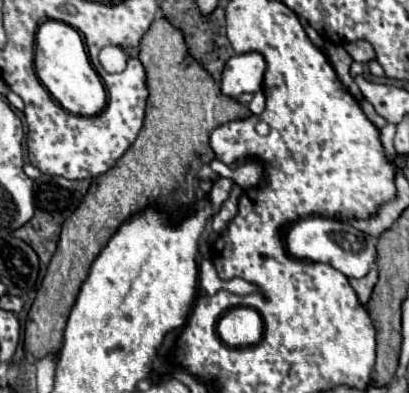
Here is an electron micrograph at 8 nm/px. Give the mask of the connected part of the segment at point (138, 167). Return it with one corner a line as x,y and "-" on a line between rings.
166,17
154,19
148,33
144,35
144,39
140,43
140,61
146,69
148,91
150,91
144,127
142,127
140,135
136,137
134,145
130,145
130,149
118,159
118,163
108,173
92,179
90,191
82,199
78,209
70,215
70,219
62,225
62,235
58,241
56,255
52,257
52,261
48,265
48,273
38,289
36,301
30,309
28,323
26,323
24,349
34,353
36,359
44,357
46,353
58,355
60,345
62,345
62,333
64,333
64,327
68,321
68,313
76,301
80,285
88,277
92,261
96,259
100,249
108,243
108,239
116,233
116,229
128,217
132,217
134,213
146,209
148,205
154,205
154,203
158,203
162,207
162,205
174,205
178,201
178,205
186,205
186,209
190,211
190,205
196,201
196,183
194,183
196,175
202,169
202,165
208,165
210,161
216,159
214,151
210,149
210,133
226,121
234,121
234,119
242,119
242,117
252,115
252,111
246,105
242,105
238,99
226,97
220,91
220,83
214,81
210,77
210,73
206,73
206,69
202,69
202,65
198,65
190,57
190,53
186,53
186,39
182,37
182,31
174,29
174,25
170,25
170,21
166,21

